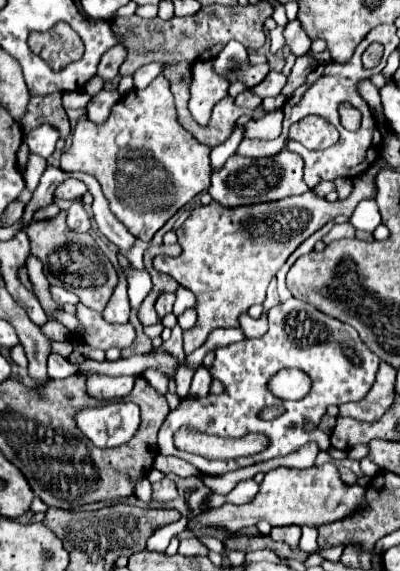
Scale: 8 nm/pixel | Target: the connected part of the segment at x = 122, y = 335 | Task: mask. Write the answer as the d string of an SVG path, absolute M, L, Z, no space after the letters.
M77 305L77 319L83 323L85 327L85 335L79 337L81 341L85 341L91 347L97 349L125 349L135 341L135 329L131 323L125 325L111 325L107 323L101 313L87 309L85 305Z

